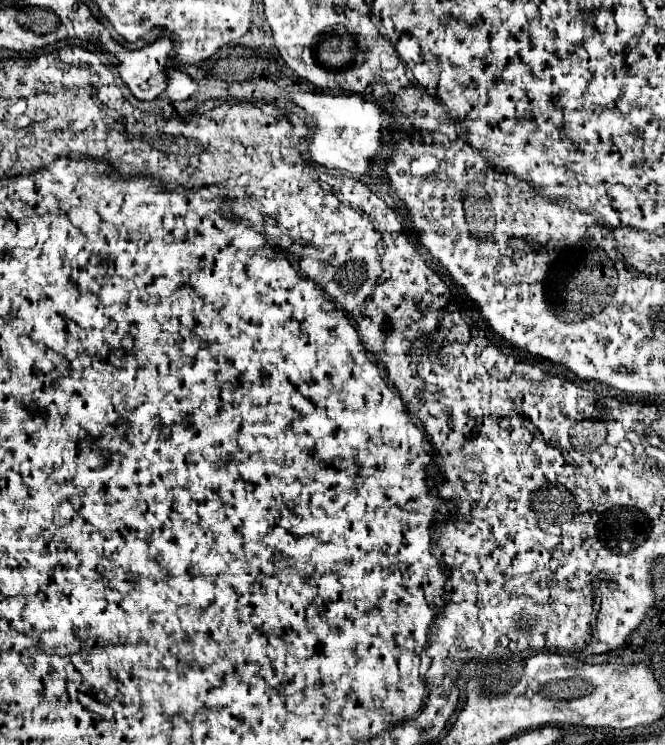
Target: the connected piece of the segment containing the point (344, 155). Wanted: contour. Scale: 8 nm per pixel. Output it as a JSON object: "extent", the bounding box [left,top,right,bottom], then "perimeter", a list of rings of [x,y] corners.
{"extent":[290,92,380,174],"perimeter":[[[290,92],[290,102],[302,108],[310,118],[316,120],[312,136],[308,140],[310,160],[326,168],[340,168],[354,174],[362,174],[370,166],[370,158],[380,154],[380,108],[362,96],[330,96],[330,94],[308,94]]]}

